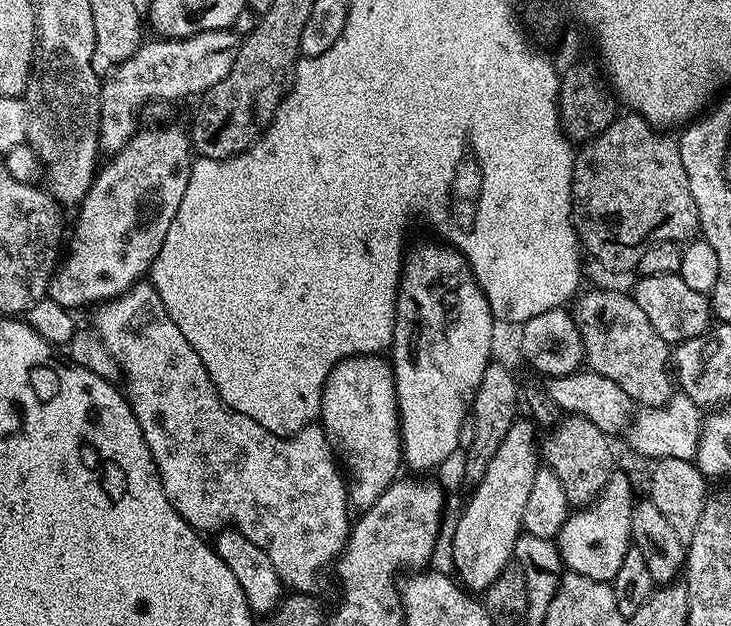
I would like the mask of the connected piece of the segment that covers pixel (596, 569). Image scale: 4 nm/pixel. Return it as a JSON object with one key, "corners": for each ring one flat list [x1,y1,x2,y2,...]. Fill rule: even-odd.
{"corners":[[614,470,606,482,606,486,600,491,595,501,587,506,575,509,567,518,554,539,557,548,560,549,560,560,569,572,577,572,586,578,611,582,618,574,618,566,622,566,622,558,626,558,632,543,632,510,634,507,634,495,632,496,632,480,626,473]]}

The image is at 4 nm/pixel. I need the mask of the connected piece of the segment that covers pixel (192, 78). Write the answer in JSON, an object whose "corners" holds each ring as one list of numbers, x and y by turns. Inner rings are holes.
{"corners":[[232,28,156,39,160,40,141,43,133,56,112,69,108,78,112,80,103,81,100,89,100,138,105,153,115,154,132,143,144,104,151,100,178,102,183,96,195,97,222,82,222,78,230,74,230,66,234,66,234,58,240,49]]}

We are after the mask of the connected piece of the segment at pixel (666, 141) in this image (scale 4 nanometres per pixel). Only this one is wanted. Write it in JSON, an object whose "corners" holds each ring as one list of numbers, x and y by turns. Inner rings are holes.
{"corners":[[628,110,617,115,615,120,609,122,606,127,593,140,587,141,584,148,575,153,572,162,572,223,576,225,576,235,582,245,583,251,588,252,604,268,609,268,612,272,632,272,636,264,642,258,642,254,652,244,661,244,667,240,677,242,688,242,699,233,700,219,698,218,698,206,694,206,694,194,690,194,690,182,686,178,686,166,682,166,682,154,680,145,671,135,657,130,651,124,645,122,641,116]]}

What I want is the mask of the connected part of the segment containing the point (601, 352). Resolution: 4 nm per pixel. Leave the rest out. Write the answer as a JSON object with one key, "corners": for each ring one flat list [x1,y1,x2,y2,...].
{"corners":[[596,288,582,296,575,301,577,304,574,317,580,331,581,345,584,347,583,363,591,371,618,382,618,386,626,390,633,402,647,408,661,408,674,394,674,376,670,371,670,346,660,337,658,330,654,330,650,318,646,318,644,311,639,308,635,295,628,293,627,296,626,293,615,292,612,288]]}

